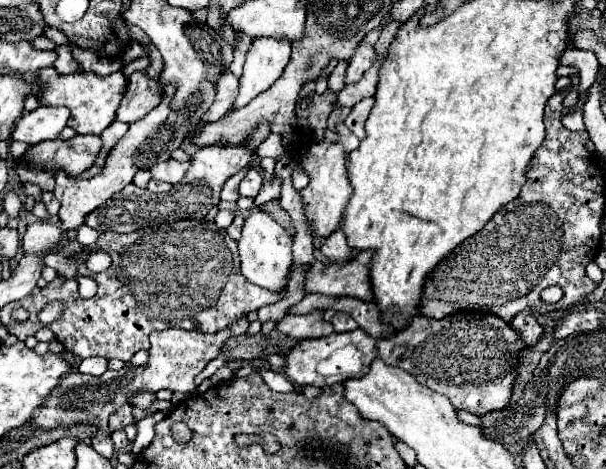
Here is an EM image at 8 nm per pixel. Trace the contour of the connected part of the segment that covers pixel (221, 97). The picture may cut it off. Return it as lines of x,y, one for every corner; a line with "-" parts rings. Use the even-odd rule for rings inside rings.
223,71
217,77
217,97
215,103
211,105
211,109
205,113
205,123
217,121
219,117
223,117
223,113
229,111
229,107
235,101
235,91
239,89
237,77
231,71

